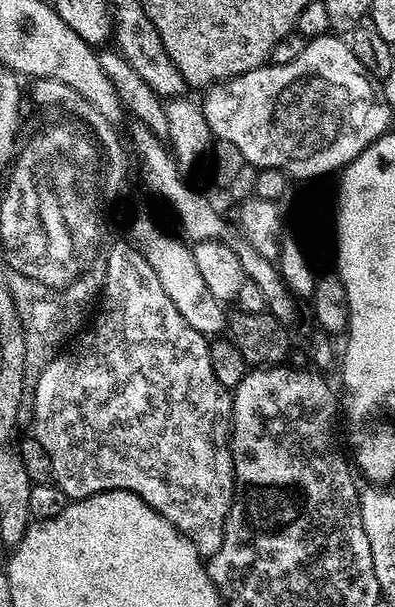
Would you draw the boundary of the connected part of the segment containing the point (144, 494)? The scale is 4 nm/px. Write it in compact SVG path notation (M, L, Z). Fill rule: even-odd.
M128 241L114 242L110 249L110 259L103 265L103 274L105 276L105 286L103 294L99 299L99 308L101 312L97 315L97 324L93 327L93 332L89 335L89 340L82 345L78 351L70 350L68 353L62 353L57 356L55 361L51 361L51 365L47 365L47 369L43 369L41 375L36 376L37 388L32 388L31 399L33 395L33 431L32 438L39 441L39 445L43 445L43 449L47 449L47 453L51 457L51 469L53 470L52 482L56 483L59 489L63 489L63 493L69 495L70 500L87 499L90 495L97 495L101 491L130 491L135 493L143 502L151 509L155 509L167 521L171 521L171 525L175 525L175 529L185 535L197 547L197 554L202 557L208 557L219 553L219 545L223 545L223 533L225 532L225 518L233 504L233 493L235 490L235 480L233 478L233 452L229 449L229 441L231 438L231 424L233 421L233 396L230 388L223 386L215 377L215 371L212 368L211 359L211 343L204 335L200 335L195 329L191 329L191 325L187 325L187 321L183 321L183 317L179 313L179 309L175 309L175 305L171 301L171 297L167 297L167 292L163 290L163 285L159 285L159 277L155 277L155 269L151 269L151 265L147 265L145 255L137 252L138 248Z

